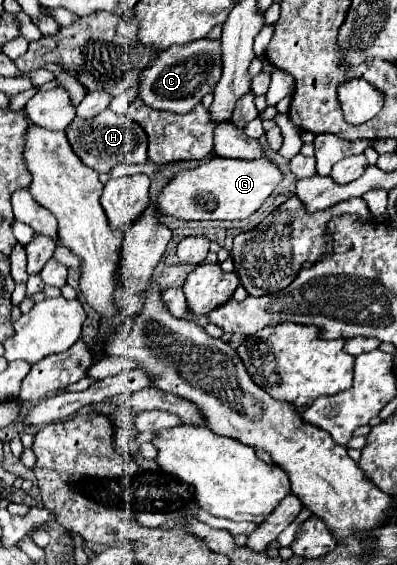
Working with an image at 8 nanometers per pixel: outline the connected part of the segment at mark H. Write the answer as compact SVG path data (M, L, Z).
M103 110L101 114L97 114L91 120L83 120L83 118L75 118L71 122L71 126L65 130L67 140L71 142L75 154L83 160L83 164L87 164L89 168L97 170L97 172L109 172L113 166L121 164L121 162L129 162L129 164L145 164L147 162L147 136L145 130L133 122L127 114L115 114L113 110Z

